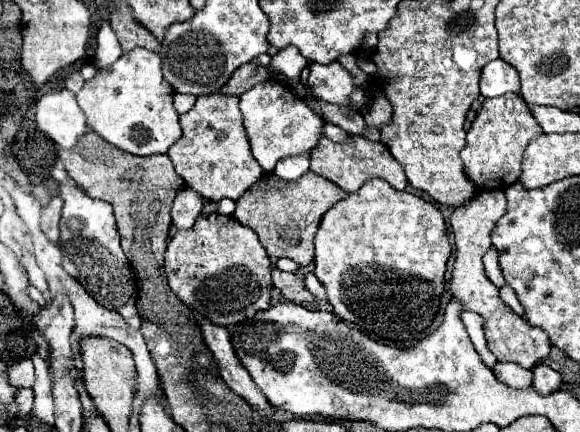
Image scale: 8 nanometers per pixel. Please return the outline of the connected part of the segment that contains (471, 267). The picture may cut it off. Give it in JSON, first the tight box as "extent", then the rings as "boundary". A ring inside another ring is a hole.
{"extent":[450,189,550,369],"boundary":[[[484,189],[474,197],[474,201],[454,209],[450,217],[450,227],[456,239],[456,261],[454,261],[450,291],[454,299],[458,299],[464,305],[464,309],[478,311],[484,317],[484,333],[486,333],[488,349],[494,353],[498,361],[512,361],[526,369],[532,369],[550,353],[548,335],[542,329],[532,327],[524,317],[510,311],[510,307],[502,303],[498,295],[498,287],[494,287],[484,275],[482,257],[490,249],[490,233],[504,211],[506,211],[506,195],[500,189],[494,191]]]}

